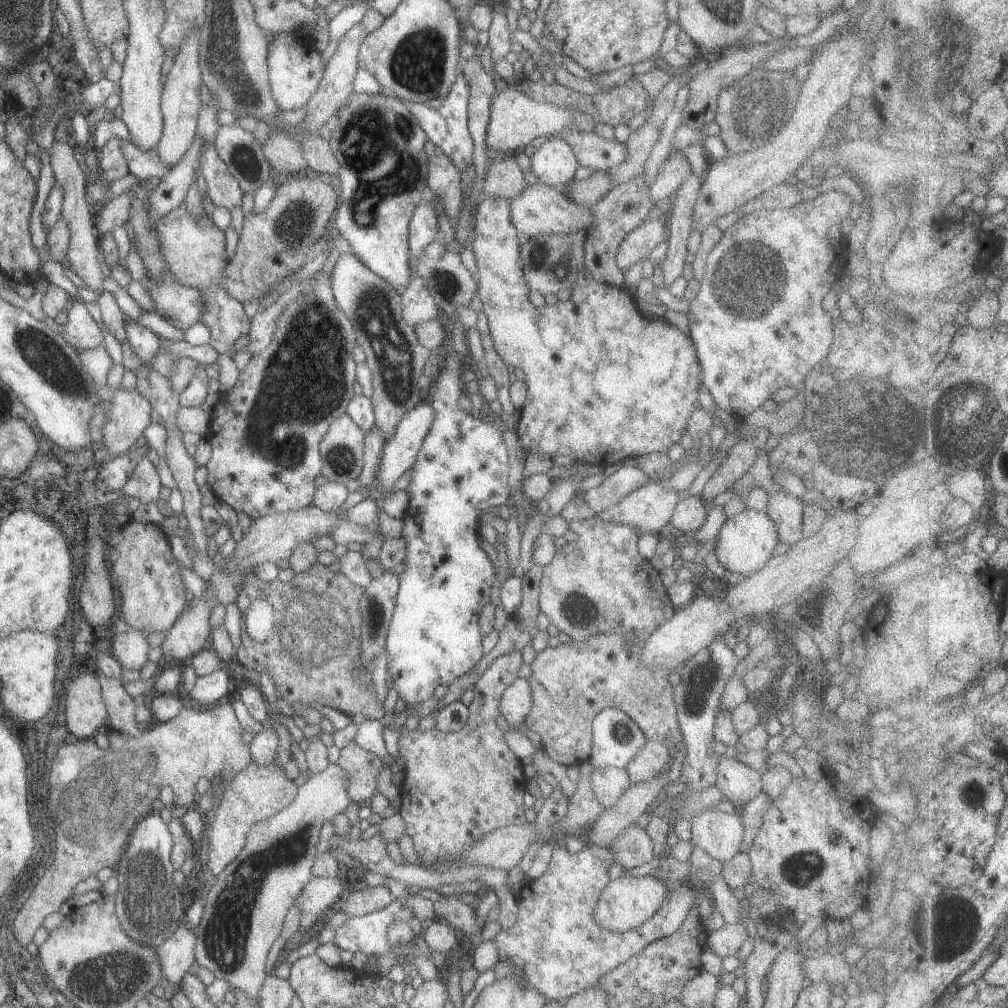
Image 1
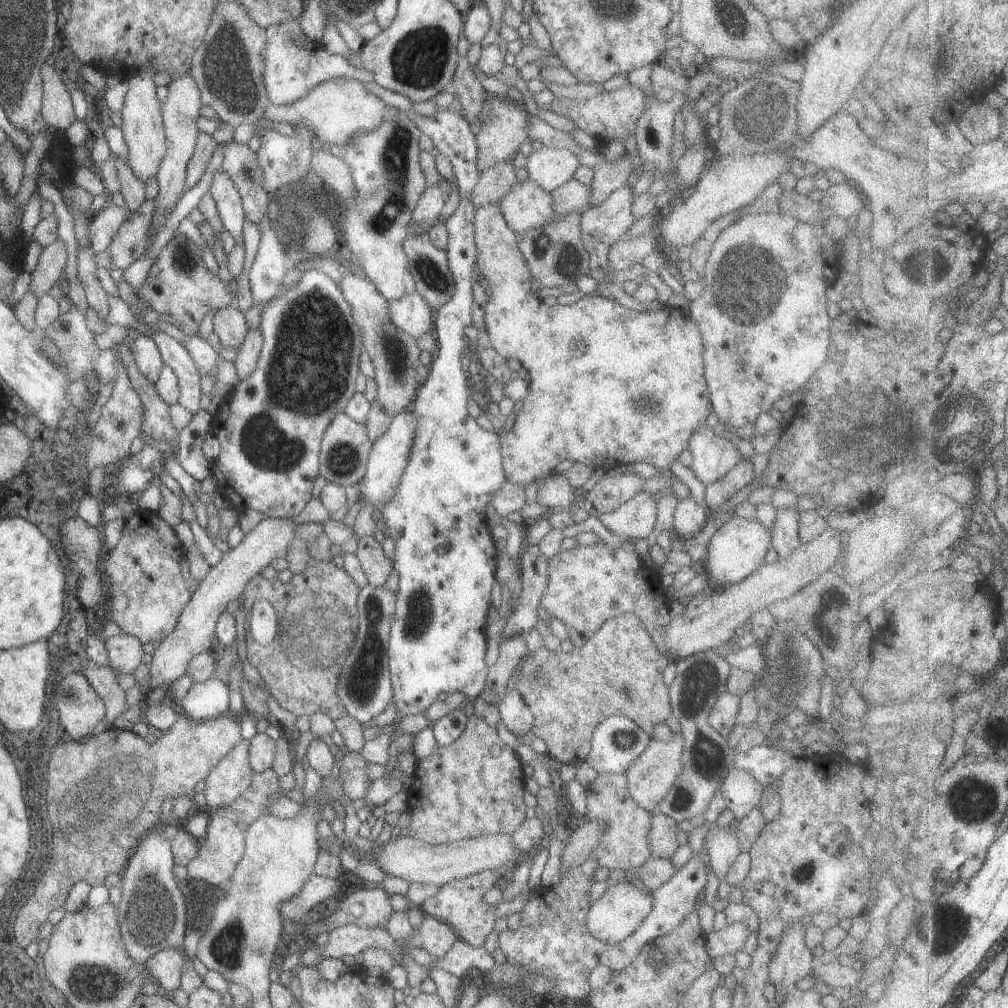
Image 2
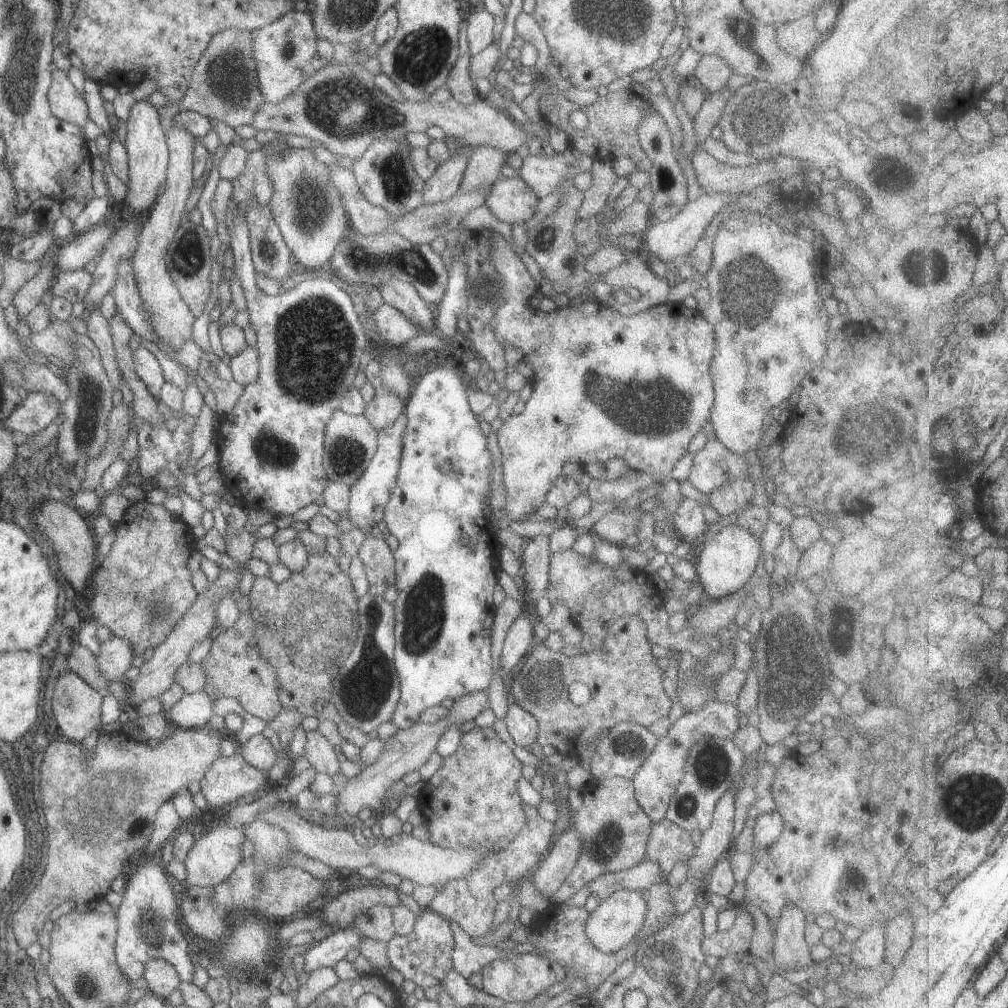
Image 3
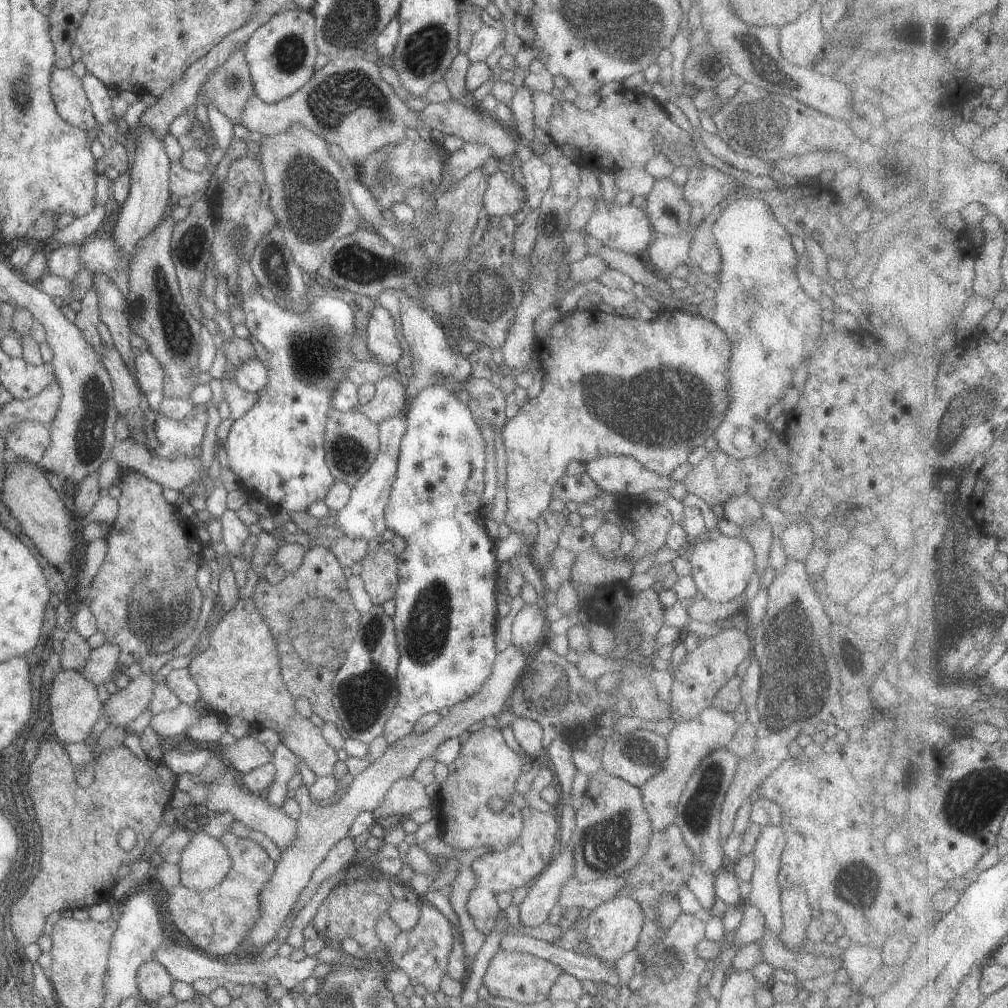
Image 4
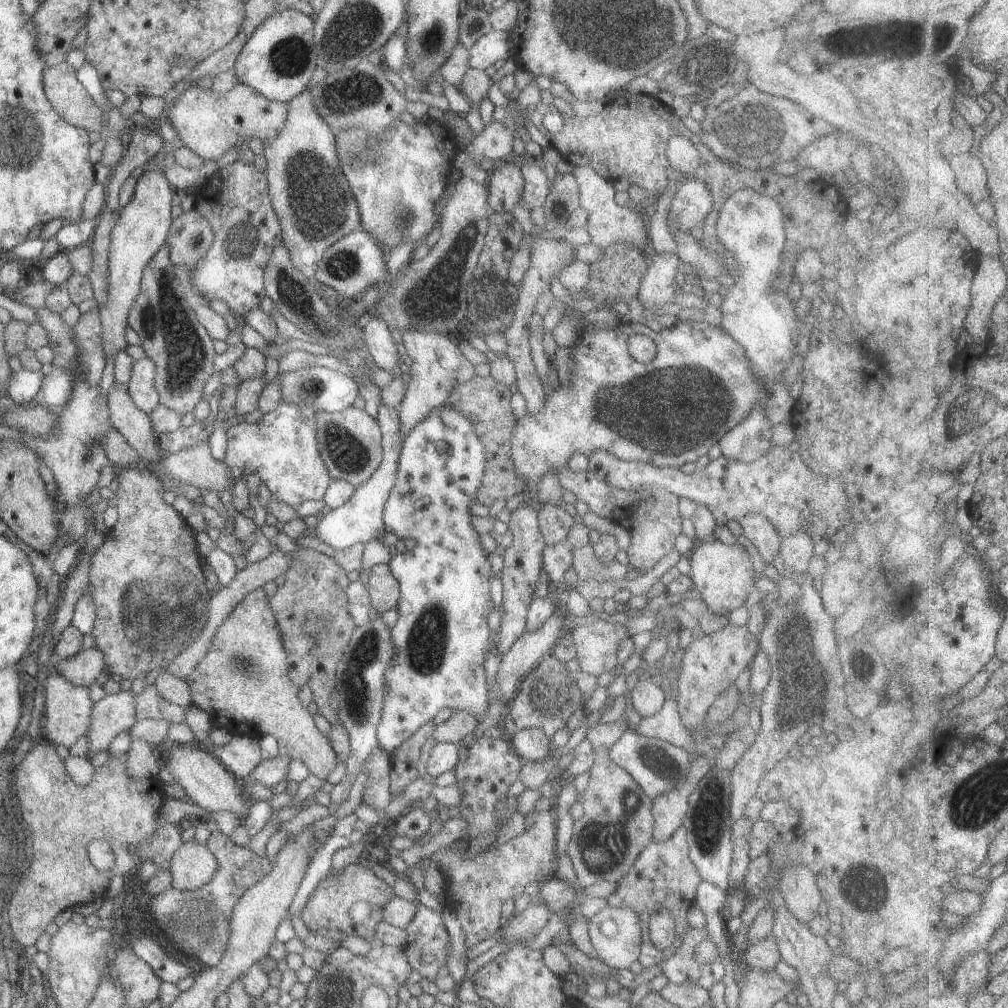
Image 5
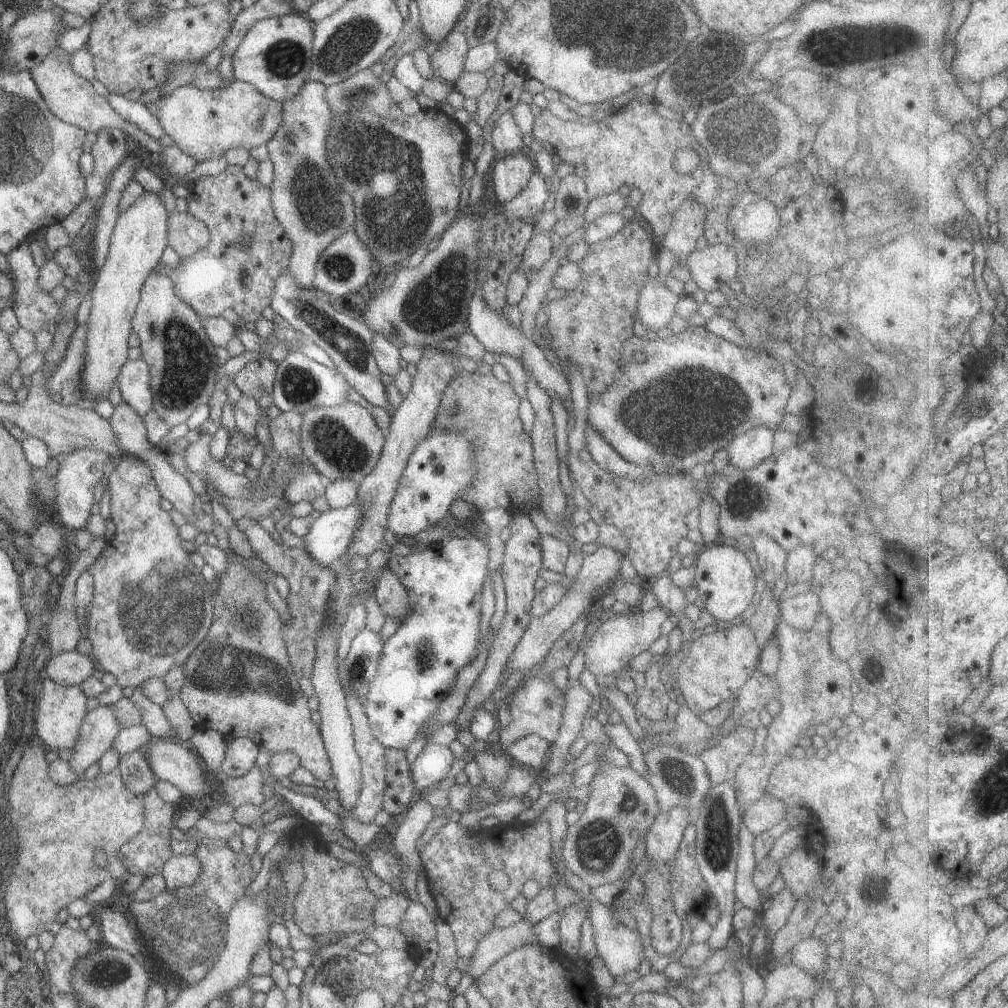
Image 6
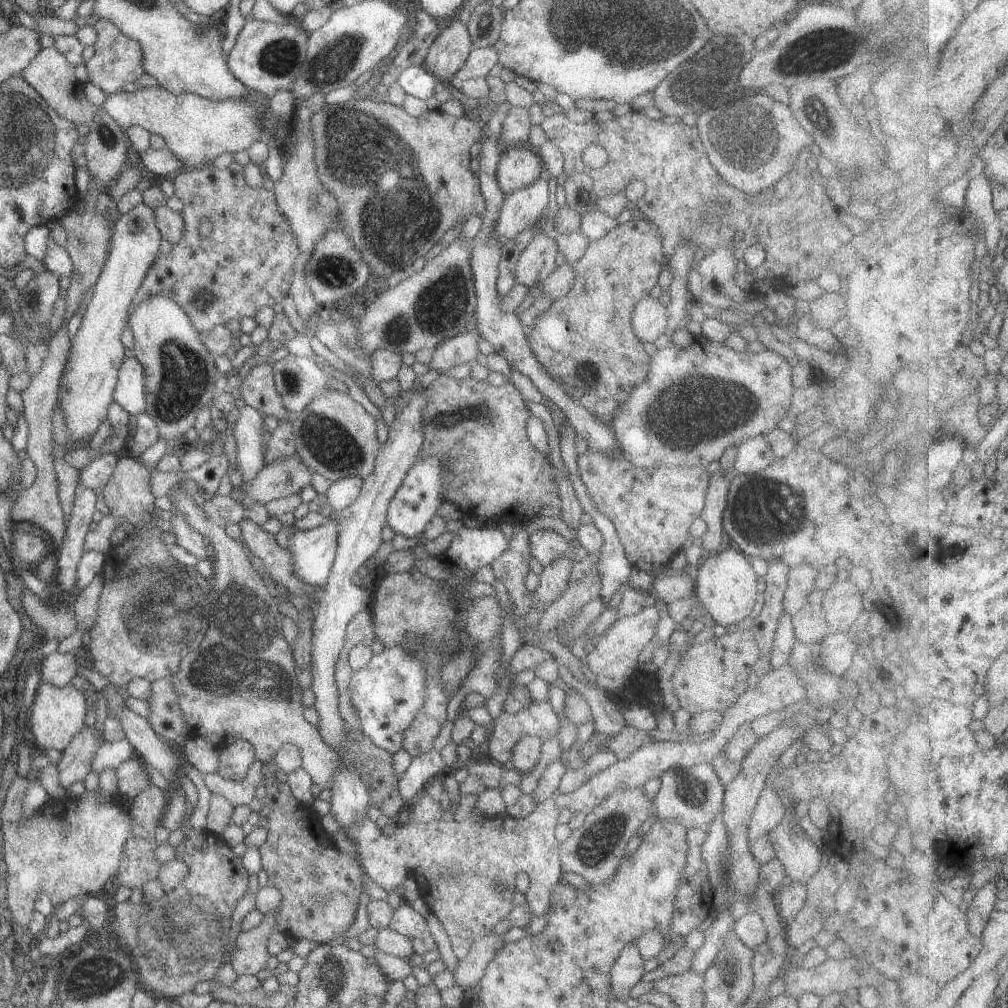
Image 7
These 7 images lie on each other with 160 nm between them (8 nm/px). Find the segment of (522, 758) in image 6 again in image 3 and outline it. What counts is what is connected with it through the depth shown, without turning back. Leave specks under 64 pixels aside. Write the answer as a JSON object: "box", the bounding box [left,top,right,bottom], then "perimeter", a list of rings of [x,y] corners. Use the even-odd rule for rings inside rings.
{"box":[502,704,538,751],"perimeter":[[[513,704],[506,708],[502,720],[505,722],[509,736],[511,736],[511,740],[516,746],[521,746],[528,751],[528,746],[536,740],[538,731],[535,717],[517,706],[517,704]]]}

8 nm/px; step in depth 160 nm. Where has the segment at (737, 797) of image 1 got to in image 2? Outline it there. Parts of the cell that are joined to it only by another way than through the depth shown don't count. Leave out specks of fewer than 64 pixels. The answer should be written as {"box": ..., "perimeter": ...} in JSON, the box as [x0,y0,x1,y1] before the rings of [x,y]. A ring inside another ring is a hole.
{"box":[718,767,763,819],"perimeter":[[[734,767],[727,772],[718,787],[726,804],[725,808],[736,819],[758,807],[763,788],[763,784],[754,780],[751,774]]]}

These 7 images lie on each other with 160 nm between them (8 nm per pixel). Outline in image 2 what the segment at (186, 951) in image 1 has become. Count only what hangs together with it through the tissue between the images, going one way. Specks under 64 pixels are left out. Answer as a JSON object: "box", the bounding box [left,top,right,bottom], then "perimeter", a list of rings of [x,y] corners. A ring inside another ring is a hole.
{"box":[143,946,189,995],"perimeter":[[[170,946],[149,957],[143,965],[160,992],[168,995],[180,986],[180,970],[185,959],[189,958],[182,946]]]}

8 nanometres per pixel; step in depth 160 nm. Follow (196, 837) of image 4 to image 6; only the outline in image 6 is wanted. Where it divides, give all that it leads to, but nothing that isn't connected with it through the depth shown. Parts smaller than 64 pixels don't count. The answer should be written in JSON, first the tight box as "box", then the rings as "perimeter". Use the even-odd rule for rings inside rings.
{"box":[160,854,200,890],"perimeter":[[[192,854],[171,855],[163,864],[160,875],[164,878],[165,890],[173,890],[191,884],[199,874],[200,864]]]}

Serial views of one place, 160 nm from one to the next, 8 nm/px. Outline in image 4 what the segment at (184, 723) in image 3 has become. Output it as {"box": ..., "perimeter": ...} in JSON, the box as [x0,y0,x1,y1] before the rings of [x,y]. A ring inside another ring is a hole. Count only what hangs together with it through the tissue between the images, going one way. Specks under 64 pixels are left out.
{"box":[148,703,204,739],"perimeter":[[[179,703],[173,710],[154,714],[148,725],[158,736],[180,739],[184,730],[195,724],[203,712],[204,710],[199,705]]]}

